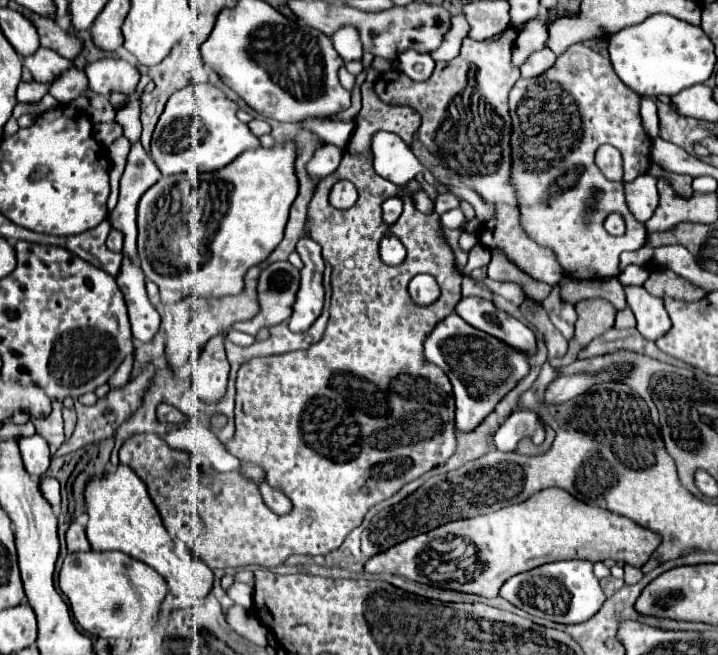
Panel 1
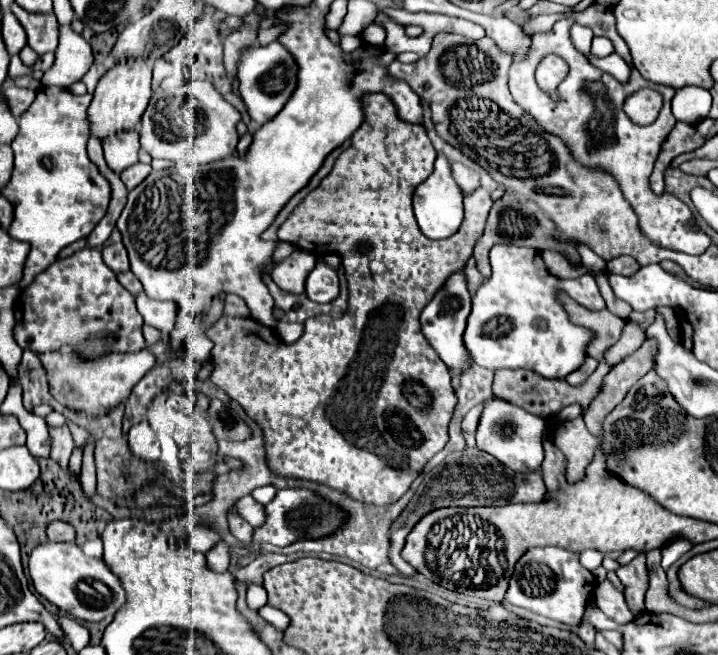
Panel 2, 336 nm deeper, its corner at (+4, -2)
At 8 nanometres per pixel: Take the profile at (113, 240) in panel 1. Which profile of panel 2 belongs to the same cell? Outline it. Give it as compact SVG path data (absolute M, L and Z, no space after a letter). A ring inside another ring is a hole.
M112 243L112 245L106 245L102 247L102 257L104 257L104 263L114 271L114 273L120 273L120 271L128 271L128 253L126 253L126 247L122 243Z

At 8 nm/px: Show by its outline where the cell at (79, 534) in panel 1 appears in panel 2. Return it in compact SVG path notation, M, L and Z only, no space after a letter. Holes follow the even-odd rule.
M62 520L52 521L47 527L46 534L51 542L74 543L74 539L76 539L76 531L69 523Z

